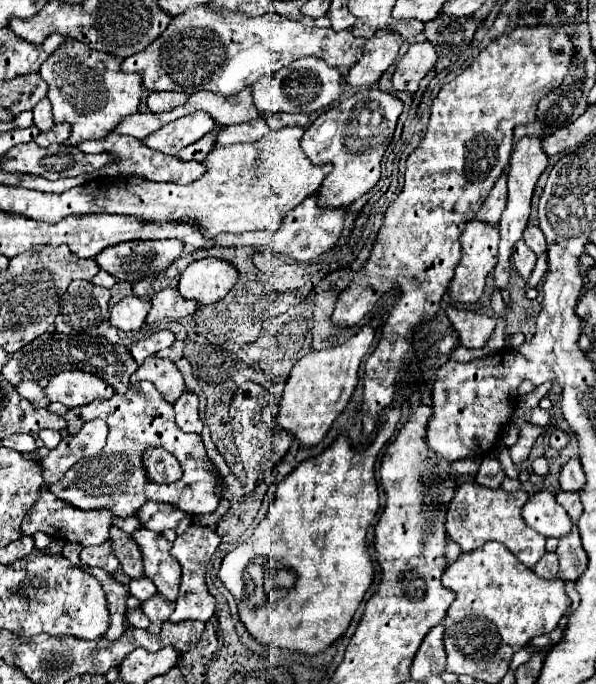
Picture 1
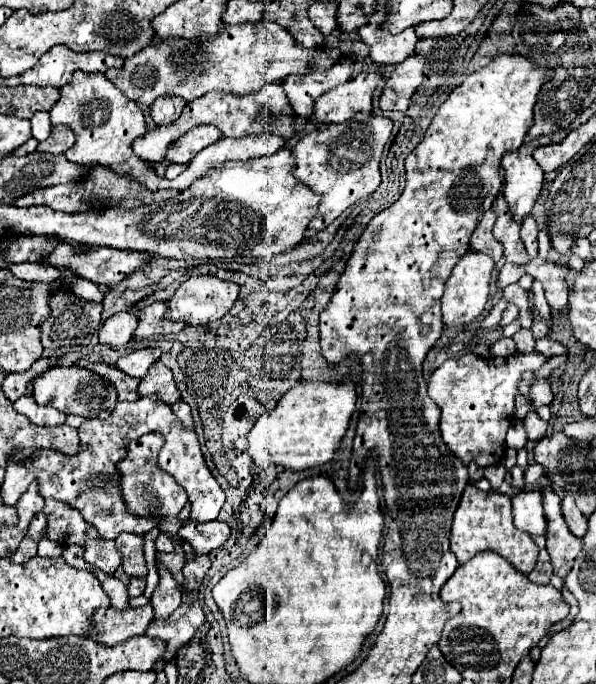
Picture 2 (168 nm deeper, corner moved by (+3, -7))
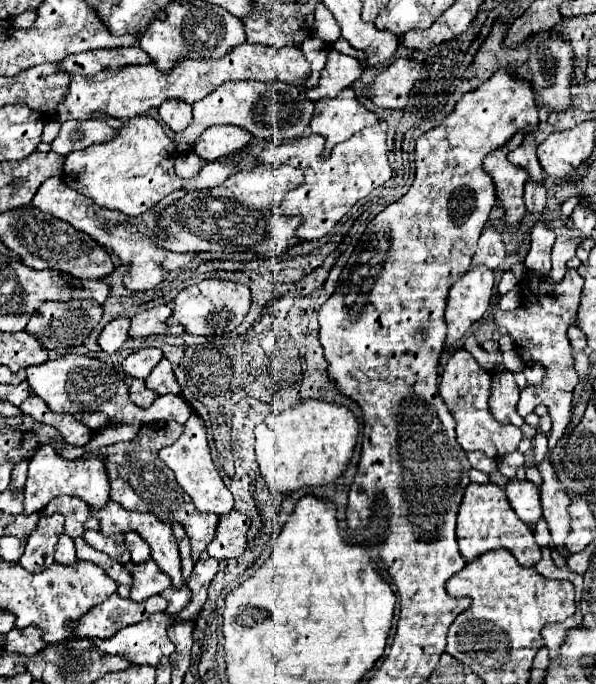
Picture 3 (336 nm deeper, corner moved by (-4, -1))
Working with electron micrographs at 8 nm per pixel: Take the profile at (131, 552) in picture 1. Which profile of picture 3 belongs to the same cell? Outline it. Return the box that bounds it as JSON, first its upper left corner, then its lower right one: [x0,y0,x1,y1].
[125,532,151,564]

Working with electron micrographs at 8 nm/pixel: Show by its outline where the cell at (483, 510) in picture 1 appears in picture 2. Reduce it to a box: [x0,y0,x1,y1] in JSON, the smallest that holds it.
[450,484,538,574]

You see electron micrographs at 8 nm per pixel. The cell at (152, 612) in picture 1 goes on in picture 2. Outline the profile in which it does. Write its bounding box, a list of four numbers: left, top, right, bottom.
[152,562,182,618]

